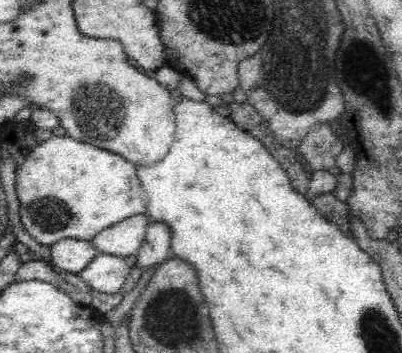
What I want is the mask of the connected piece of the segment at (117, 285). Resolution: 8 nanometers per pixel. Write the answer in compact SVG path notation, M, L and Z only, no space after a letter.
M98 252L78 275L96 292L107 295L121 292L131 271L124 259Z

